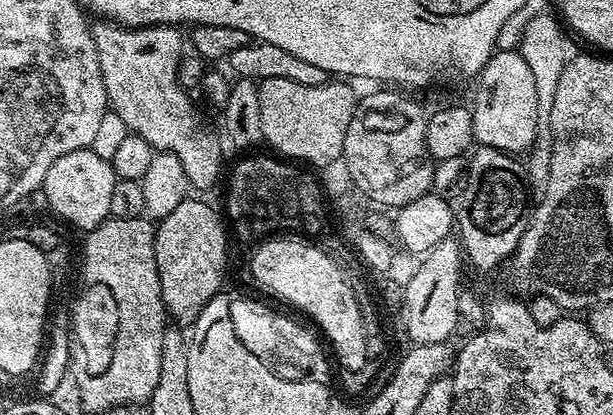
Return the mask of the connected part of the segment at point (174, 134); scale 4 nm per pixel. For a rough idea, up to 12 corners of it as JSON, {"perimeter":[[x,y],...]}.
{"perimeter":[[92,30],[109,110],[191,188],[222,171],[219,132],[178,83],[181,30]]}

